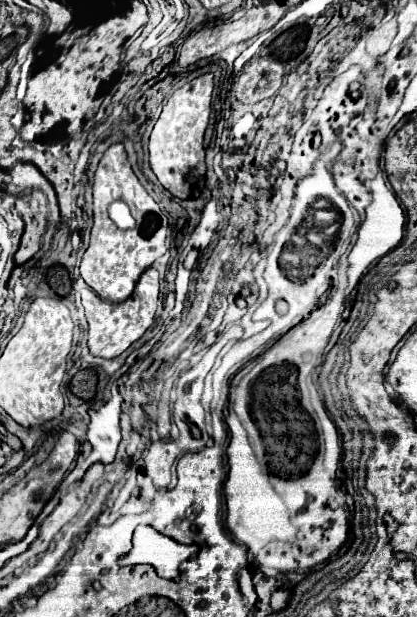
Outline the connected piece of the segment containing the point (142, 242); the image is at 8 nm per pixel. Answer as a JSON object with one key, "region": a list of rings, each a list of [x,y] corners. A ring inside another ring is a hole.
{"region":[[[123,143],[109,145],[93,175],[93,229],[89,247],[85,249],[81,259],[81,277],[101,299],[111,303],[125,301],[133,293],[139,275],[167,251],[167,233],[167,213],[159,209],[159,205],[149,197],[145,187],[139,183],[137,175],[129,165]],[[113,199],[123,199],[129,205],[131,215],[137,221],[135,229],[121,231],[105,215],[105,209]]]}

